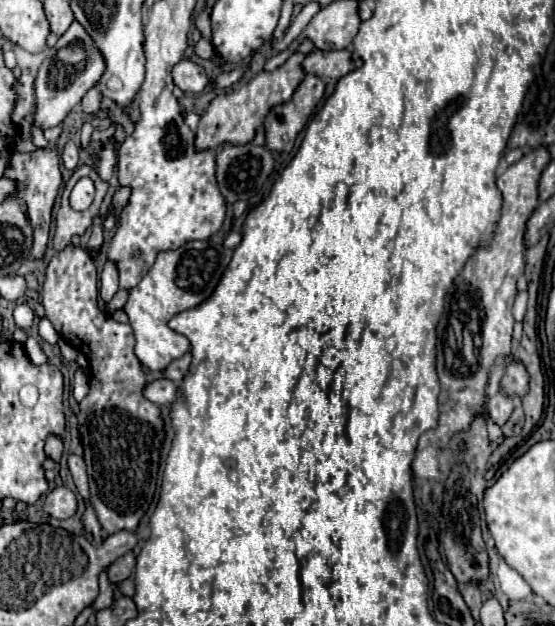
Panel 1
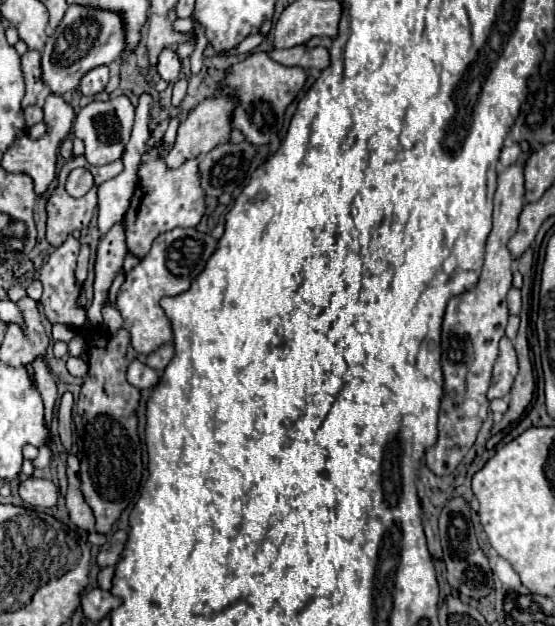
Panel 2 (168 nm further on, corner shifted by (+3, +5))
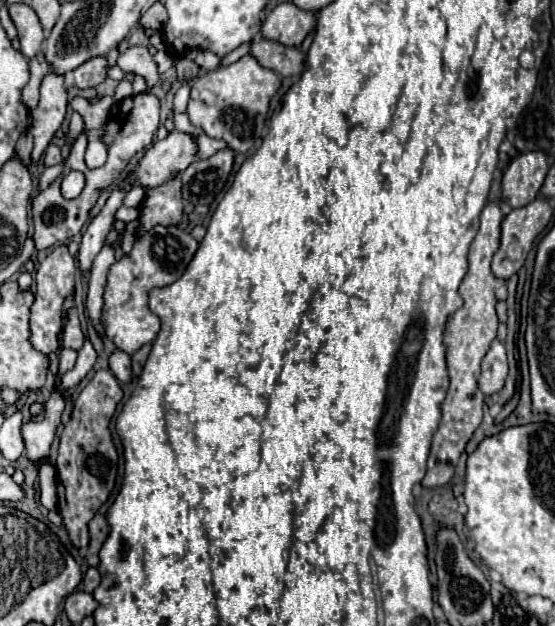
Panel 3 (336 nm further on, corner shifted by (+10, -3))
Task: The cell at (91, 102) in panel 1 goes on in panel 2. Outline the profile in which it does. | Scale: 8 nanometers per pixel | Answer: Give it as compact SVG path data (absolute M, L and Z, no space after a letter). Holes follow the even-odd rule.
M107 66L95 68L95 70L87 72L87 74L81 78L79 92L81 92L83 96L95 96L97 92L103 92L103 90L105 90L107 82L109 82L109 68L107 68Z

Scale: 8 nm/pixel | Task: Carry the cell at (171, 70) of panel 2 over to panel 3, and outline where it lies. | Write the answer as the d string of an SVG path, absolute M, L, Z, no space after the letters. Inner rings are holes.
M130 46L126 48L116 62L124 72L134 72L146 78L148 88L152 88L158 82L158 72L156 72L156 64L148 52L148 48L144 46Z

